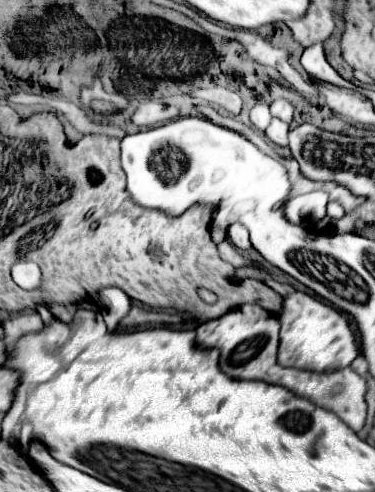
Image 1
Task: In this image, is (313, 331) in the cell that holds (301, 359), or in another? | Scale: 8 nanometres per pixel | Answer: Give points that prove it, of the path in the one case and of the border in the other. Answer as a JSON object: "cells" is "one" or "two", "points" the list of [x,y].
{"cells":"one","points":[[307,346]]}

